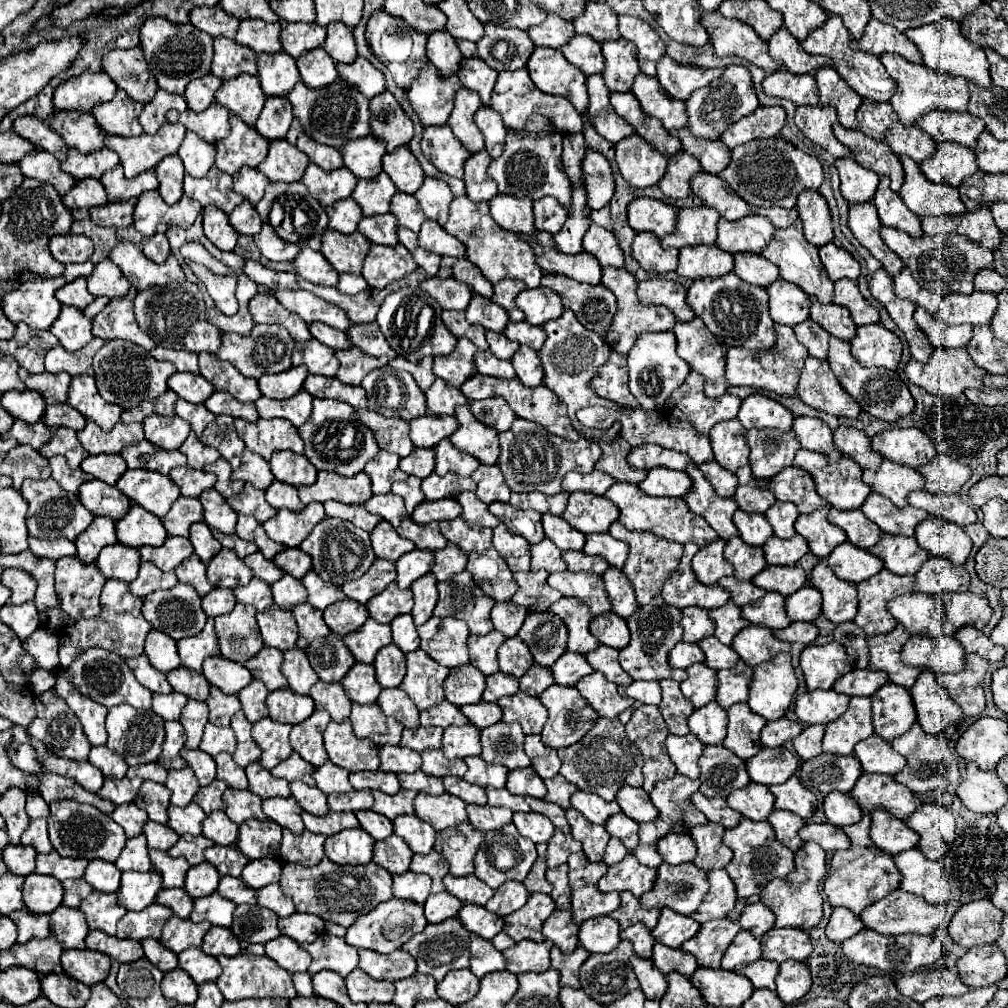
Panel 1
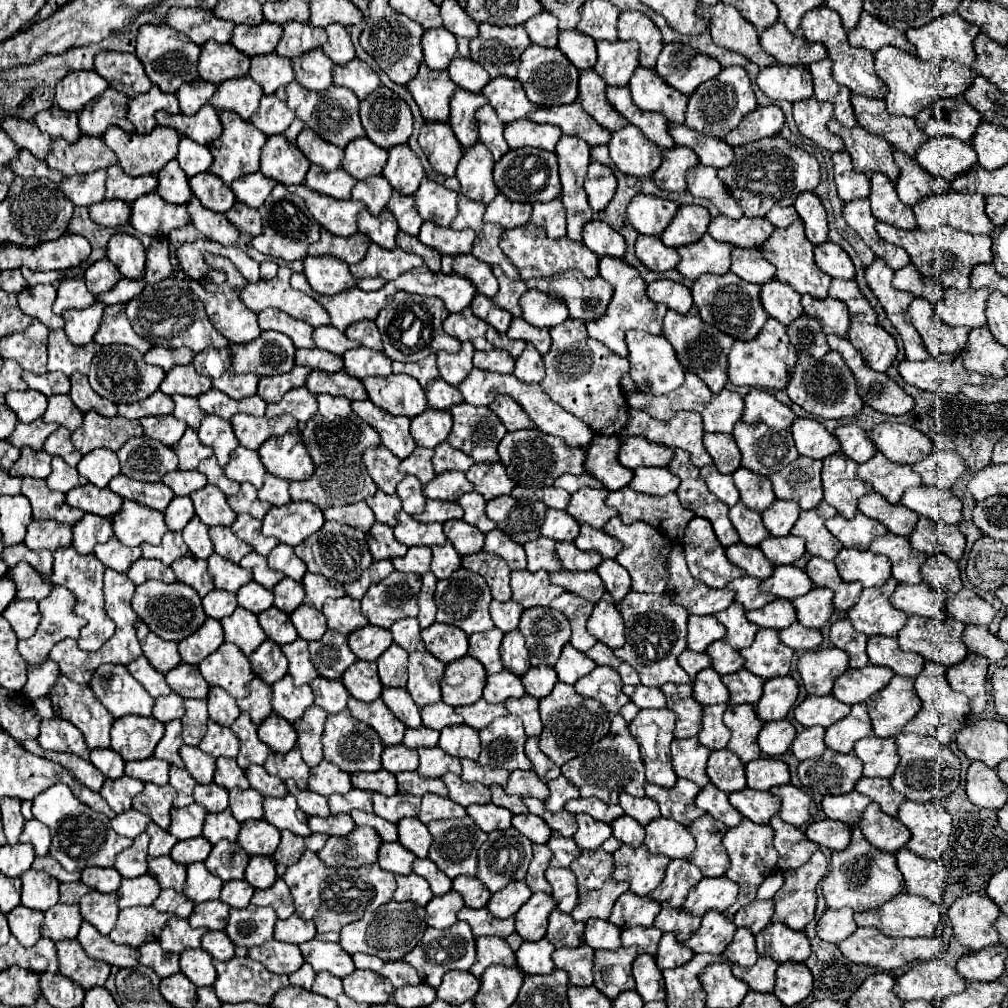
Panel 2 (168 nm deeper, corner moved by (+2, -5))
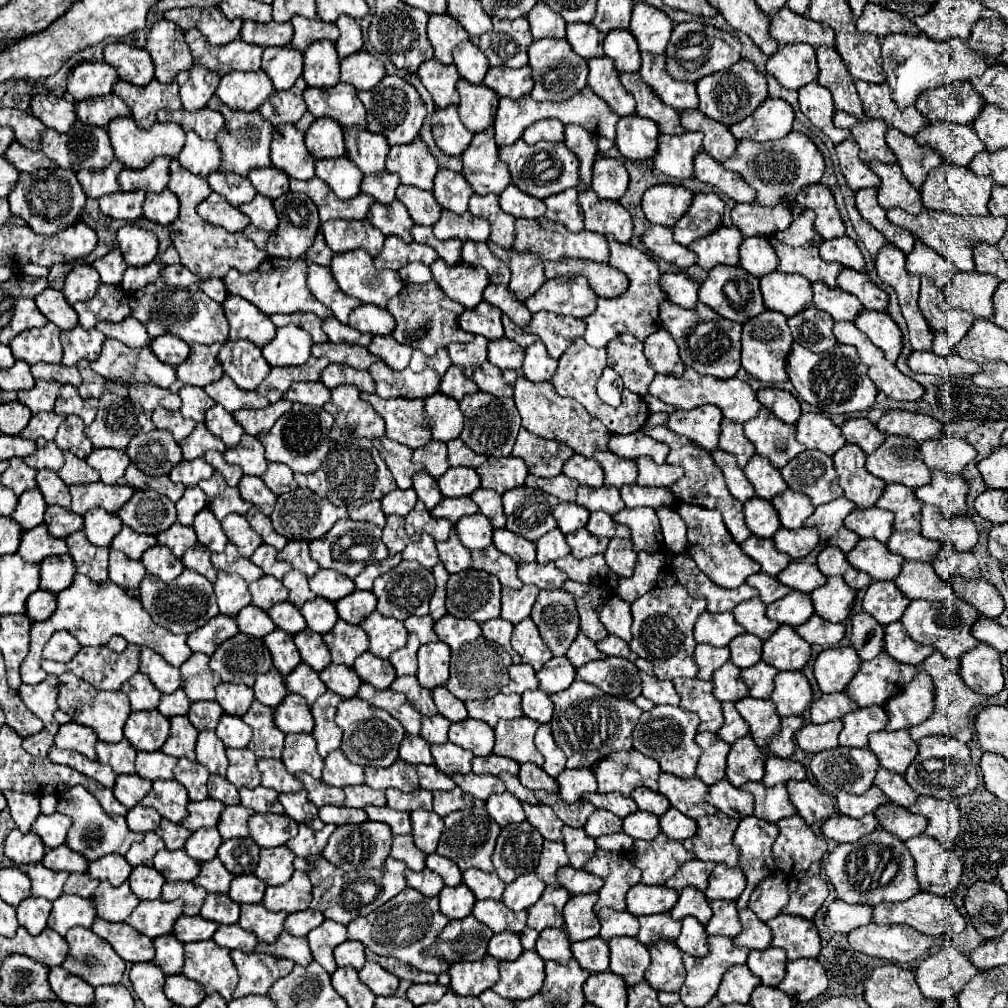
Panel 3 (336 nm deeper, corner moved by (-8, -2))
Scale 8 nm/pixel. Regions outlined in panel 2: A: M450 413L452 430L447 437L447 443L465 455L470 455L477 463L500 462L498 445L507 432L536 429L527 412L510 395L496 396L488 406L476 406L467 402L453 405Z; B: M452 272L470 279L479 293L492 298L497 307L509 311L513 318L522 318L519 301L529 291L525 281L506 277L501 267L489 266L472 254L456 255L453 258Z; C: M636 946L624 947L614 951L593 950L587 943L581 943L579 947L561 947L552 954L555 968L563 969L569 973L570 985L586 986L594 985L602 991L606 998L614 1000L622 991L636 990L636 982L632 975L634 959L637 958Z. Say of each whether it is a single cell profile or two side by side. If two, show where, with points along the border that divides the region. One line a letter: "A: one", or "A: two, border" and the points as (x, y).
A: two, border (488, 405), (497, 418), (507, 431)
B: two, border (491, 266), (492, 273), (498, 282), (498, 287), (492, 298)
C: two, border (595, 951), (593, 959), (594, 983)

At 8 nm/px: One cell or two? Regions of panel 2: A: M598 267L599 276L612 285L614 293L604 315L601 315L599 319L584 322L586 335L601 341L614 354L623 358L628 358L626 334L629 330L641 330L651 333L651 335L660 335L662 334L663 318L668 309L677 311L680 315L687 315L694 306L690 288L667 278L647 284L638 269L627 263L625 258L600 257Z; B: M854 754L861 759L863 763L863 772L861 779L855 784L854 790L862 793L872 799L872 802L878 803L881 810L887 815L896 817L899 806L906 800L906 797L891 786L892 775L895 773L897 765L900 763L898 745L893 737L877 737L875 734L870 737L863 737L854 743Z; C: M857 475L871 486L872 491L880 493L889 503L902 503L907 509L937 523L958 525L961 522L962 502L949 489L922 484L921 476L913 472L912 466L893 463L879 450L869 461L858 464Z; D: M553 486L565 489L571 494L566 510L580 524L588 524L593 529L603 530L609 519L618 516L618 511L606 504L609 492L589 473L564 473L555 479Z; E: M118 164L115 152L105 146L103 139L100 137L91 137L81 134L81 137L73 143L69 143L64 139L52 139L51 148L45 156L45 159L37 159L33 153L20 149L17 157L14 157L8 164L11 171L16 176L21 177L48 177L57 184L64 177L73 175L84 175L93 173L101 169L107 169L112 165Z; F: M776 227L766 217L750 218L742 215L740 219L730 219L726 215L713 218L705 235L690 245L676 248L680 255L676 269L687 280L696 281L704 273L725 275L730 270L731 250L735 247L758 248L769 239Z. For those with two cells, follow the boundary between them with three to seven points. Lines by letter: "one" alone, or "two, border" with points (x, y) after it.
A: two, border (648, 284), (646, 286), (646, 294), (652, 300), (661, 302), (668, 308)
B: two, border (862, 776), (886, 777), (889, 779)
C: two, border (921, 484), (909, 487), (901, 495), (900, 502)
D: two, border (602, 488), (582, 487), (571, 494)
E: two, border (44, 159), (48, 166), (58, 170), (64, 176)
F: two, border (708, 232), (718, 240), (728, 242), (734, 247)

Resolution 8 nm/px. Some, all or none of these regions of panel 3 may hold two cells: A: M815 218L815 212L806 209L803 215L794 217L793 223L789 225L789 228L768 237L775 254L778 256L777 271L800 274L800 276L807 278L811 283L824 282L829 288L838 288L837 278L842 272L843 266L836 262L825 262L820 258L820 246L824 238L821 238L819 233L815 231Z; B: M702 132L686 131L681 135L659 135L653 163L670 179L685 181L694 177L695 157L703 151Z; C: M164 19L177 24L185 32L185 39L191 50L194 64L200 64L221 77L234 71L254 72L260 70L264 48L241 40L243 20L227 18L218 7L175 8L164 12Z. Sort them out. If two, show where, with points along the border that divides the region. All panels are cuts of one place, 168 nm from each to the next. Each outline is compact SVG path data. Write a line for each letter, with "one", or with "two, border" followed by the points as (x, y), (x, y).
A: one
B: one
C: two, border (185, 32), (188, 29), (194, 28), (212, 45), (222, 45), (239, 38)

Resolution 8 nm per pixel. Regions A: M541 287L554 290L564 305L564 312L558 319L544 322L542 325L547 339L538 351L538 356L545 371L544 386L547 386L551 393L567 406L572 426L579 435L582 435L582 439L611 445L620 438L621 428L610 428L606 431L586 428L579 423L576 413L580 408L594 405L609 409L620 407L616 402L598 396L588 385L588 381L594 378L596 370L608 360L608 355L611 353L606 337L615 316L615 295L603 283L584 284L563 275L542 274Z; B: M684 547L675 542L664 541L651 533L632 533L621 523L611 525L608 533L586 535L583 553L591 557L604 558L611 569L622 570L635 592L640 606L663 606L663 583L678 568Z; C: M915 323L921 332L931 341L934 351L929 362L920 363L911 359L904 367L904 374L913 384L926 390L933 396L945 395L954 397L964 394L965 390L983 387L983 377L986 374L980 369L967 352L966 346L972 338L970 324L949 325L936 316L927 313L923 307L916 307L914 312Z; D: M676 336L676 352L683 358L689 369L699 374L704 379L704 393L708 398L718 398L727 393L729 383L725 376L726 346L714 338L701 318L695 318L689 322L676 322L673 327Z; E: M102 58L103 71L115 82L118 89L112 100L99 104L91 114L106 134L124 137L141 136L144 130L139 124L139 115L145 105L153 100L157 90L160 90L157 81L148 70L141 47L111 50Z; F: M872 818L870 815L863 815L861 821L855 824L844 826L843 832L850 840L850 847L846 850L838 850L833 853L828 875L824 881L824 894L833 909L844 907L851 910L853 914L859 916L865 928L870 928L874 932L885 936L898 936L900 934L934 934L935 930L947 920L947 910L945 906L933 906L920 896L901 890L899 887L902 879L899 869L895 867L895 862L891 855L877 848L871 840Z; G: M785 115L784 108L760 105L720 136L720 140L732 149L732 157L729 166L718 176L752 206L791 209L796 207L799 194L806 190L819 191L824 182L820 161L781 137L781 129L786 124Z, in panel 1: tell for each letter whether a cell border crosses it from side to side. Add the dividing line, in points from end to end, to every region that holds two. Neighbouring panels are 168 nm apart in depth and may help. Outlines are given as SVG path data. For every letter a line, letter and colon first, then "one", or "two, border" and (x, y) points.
A: two, border (564, 309), (569, 308), (585, 327), (605, 339)
B: two, border (607, 533), (628, 545), (628, 553), (622, 569)
C: two, border (965, 347), (944, 346), (934, 349)
D: one
E: two, border (118, 89), (122, 89), (143, 107)
F: two, border (897, 888), (881, 899), (867, 905), (860, 912), (860, 915)
G: two, border (779, 135), (750, 139), (732, 149)

